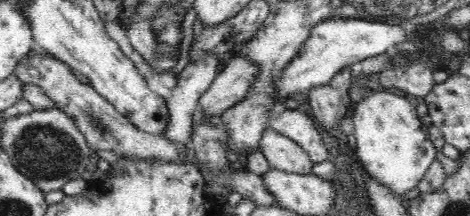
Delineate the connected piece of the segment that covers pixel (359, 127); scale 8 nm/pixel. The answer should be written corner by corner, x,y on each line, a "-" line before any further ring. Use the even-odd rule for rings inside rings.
387,89
373,91
363,98
357,97
349,116
353,120
352,134
357,142
354,158
358,165
399,196
413,190
437,154
437,149
428,139
425,125
421,123
420,108
409,102
404,93

